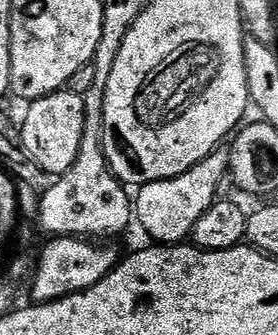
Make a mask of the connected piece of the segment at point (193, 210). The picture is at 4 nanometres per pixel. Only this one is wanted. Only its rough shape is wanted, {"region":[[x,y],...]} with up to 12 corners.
{"region":[[227,151],[134,192],[134,222],[148,240],[190,240],[217,202]]}

